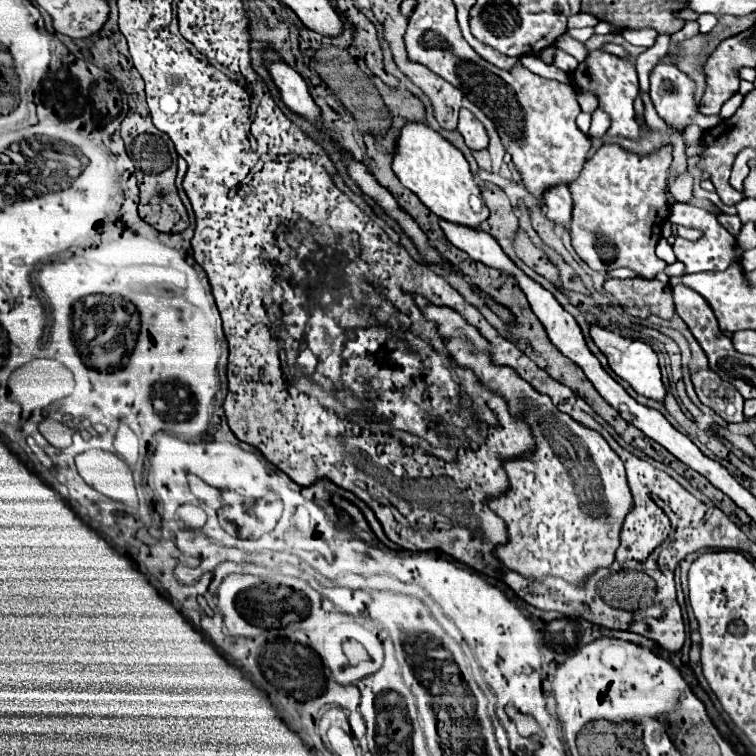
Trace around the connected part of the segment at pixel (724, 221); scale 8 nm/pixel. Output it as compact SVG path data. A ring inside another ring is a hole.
M718 214L718 220L720 220L720 224L722 224L726 230L730 230L734 236L738 236L738 232L740 232L740 228L742 228L742 224L740 224L740 218L738 218L738 216Z

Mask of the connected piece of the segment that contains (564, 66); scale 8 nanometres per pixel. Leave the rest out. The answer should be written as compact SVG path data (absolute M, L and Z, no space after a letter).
M556 50L554 52L554 66L558 66L564 72L572 72L578 66L578 62L574 60L574 56L570 56L570 54L562 52L562 50Z

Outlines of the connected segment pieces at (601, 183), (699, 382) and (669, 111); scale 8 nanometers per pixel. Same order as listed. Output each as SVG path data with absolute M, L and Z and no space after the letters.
M604 144L582 168L578 180L570 184L574 210L570 236L576 254L598 272L630 268L640 278L652 280L668 264L656 258L654 248L660 240L668 202L664 198L670 166L670 148L650 156L636 156L616 144Z
M714 370L694 372L692 382L694 382L696 394L702 400L702 404L712 408L726 422L744 422L746 420L742 414L744 398L738 394L738 390L730 382L722 380Z
M660 64L650 72L650 98L658 116L670 126L698 124L704 128L704 116L694 102L696 82L674 64Z

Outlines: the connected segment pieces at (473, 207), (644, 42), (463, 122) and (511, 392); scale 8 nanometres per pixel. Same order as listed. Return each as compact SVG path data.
M406 122L400 128L392 156L392 170L398 180L412 190L436 216L472 228L478 228L480 222L488 218L488 208L484 210L480 188L474 184L464 154L428 124Z
M643 28L638 30L626 29L622 32L622 36L634 44L634 46L642 46L642 48L650 48L656 44L656 38L658 38L658 32L650 30L650 28Z
M466 110L460 112L458 132L464 136L464 142L470 150L482 150L488 146L488 134L484 126L474 118L472 112L466 112Z
M442 337L450 358L458 366L470 368L474 376L478 376L478 380L482 380L482 384L486 384L490 392L502 396L510 408L522 408L522 418L534 436L534 448L530 452L526 452L520 458L502 462L508 474L510 488L502 492L500 496L488 498L488 506L492 508L494 514L498 514L506 522L506 528L508 528L508 542L498 544L498 548L494 550L494 556L506 568L520 572L526 578L540 580L544 576L558 576L582 588L586 580L598 568L608 568L616 560L616 550L620 546L620 530L622 530L624 518L630 514L630 508L634 508L630 488L626 486L624 462L608 446L602 434L590 432L590 428L586 428L584 424L578 424L574 418L560 412L552 404L550 396L532 388L530 382L520 380L520 376L514 374L514 368L494 364L486 348L482 348L482 352L470 352L470 348L462 348L462 352L458 352L458 348L454 348L454 340L446 344L446 338Z

